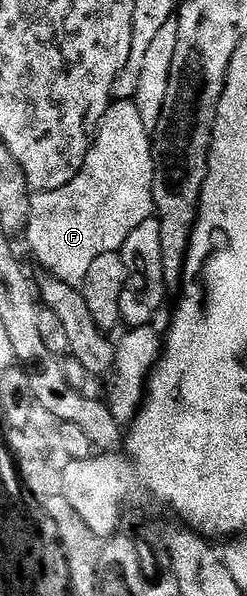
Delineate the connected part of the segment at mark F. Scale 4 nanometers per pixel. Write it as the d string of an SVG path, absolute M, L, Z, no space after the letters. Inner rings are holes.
M114 99L98 126L88 157L68 185L51 191L40 191L30 196L30 216L24 240L40 266L53 278L81 285L88 277L92 261L104 253L121 252L132 229L144 225L154 215L154 145L151 128L144 125L140 109L133 99Z

